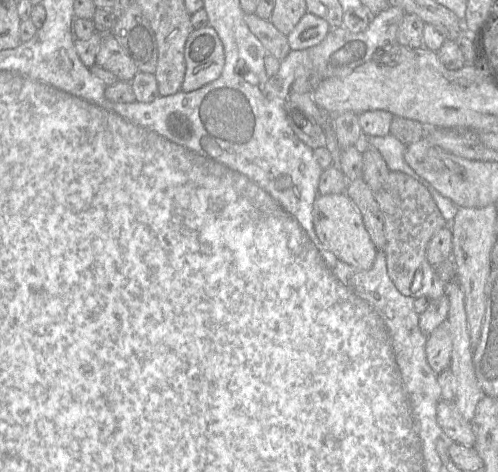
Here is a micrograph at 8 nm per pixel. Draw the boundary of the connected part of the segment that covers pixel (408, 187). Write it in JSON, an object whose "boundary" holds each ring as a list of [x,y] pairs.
{"boundary":[[[390,171],[375,199],[384,218],[385,255],[389,278],[404,296],[437,299],[445,294],[445,285],[427,261],[426,248],[434,233],[447,226],[433,197],[425,186],[402,173]]]}

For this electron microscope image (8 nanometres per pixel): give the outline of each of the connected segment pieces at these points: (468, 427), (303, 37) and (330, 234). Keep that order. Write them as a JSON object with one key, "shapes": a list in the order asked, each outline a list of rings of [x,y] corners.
{"shapes":[[[[439,401],[437,421],[445,434],[454,442],[468,447],[474,446],[476,437],[472,424],[462,416],[453,401]]],[[[307,12],[287,35],[289,47],[291,50],[303,50],[314,46],[326,37],[330,29],[327,21]]],[[[346,193],[319,194],[313,205],[313,223],[319,241],[338,259],[361,270],[372,267],[377,249],[364,226],[362,215]]]]}

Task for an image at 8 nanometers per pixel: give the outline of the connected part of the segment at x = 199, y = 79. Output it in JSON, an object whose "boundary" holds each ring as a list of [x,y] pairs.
{"boundary":[[[207,25],[194,29],[185,44],[186,71],[182,92],[197,90],[216,80],[225,63],[224,47],[216,30]]]}

